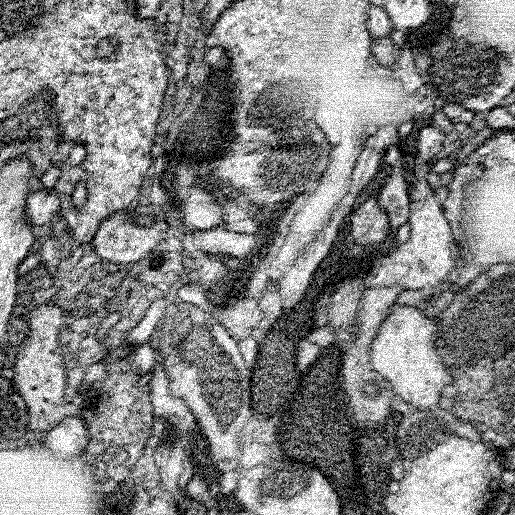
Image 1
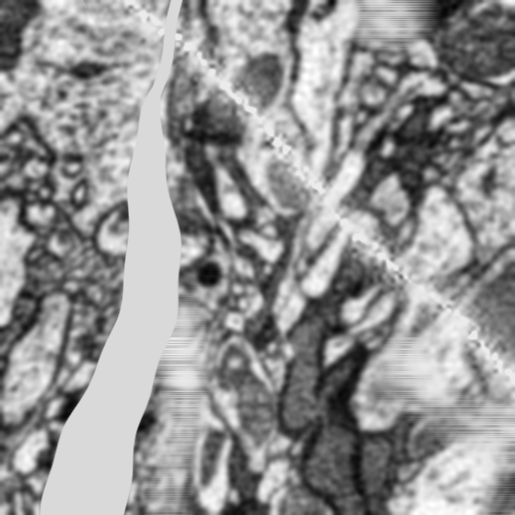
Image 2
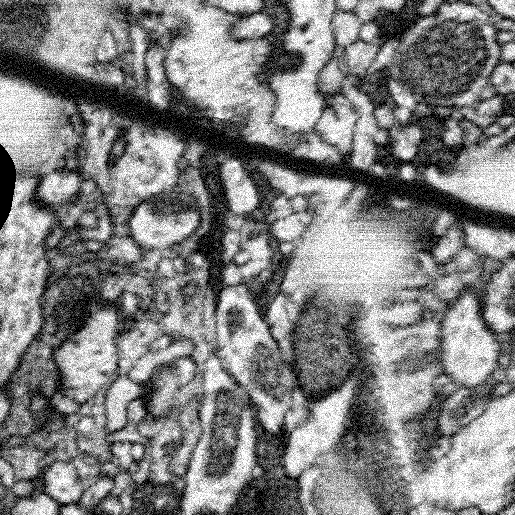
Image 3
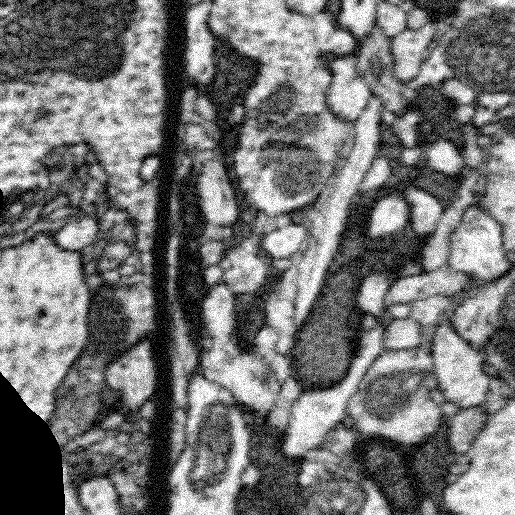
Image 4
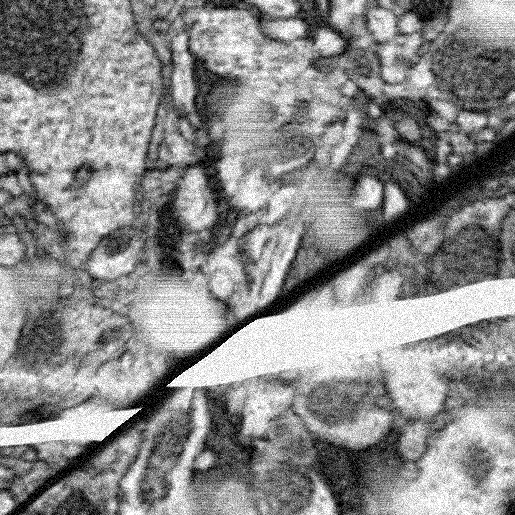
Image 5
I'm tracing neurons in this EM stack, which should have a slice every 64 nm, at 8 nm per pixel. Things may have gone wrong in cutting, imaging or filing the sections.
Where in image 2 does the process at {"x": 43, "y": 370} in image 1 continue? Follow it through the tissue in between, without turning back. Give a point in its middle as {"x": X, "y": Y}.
{"x": 32, "y": 363}

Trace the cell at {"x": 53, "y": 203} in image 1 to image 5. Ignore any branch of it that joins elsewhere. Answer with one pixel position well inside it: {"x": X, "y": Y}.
{"x": 2, "y": 252}

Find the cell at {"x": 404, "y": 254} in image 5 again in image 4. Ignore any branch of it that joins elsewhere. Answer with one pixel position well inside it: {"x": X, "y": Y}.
{"x": 445, "y": 281}

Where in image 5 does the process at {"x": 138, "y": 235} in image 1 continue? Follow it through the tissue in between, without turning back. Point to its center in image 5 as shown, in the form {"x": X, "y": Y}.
{"x": 118, "y": 253}

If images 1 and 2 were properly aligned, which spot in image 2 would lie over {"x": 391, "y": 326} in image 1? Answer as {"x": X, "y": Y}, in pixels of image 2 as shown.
{"x": 433, "y": 321}

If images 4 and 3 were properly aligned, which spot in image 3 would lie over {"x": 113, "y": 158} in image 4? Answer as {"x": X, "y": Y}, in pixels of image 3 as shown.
{"x": 89, "y": 119}

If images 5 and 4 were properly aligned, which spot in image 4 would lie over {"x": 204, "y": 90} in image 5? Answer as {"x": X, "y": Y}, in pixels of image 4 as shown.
{"x": 226, "y": 68}

